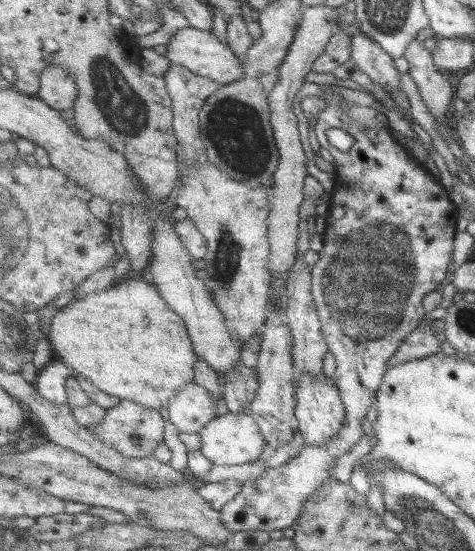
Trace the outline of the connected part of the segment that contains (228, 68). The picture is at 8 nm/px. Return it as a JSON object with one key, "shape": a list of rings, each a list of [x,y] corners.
{"shape":[[[187,27],[180,30],[176,34],[176,38],[167,46],[166,56],[170,58],[172,63],[186,65],[188,69],[201,76],[212,78],[222,86],[232,82],[240,82],[240,80],[246,78],[244,63],[236,55],[236,51],[229,44],[222,44],[222,40],[216,34],[213,34],[212,31]]]}

